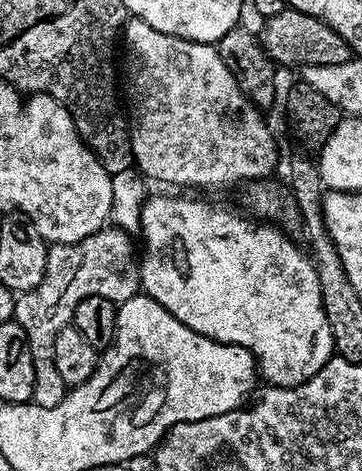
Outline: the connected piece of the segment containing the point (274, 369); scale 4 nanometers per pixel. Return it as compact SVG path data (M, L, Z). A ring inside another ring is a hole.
M152 196L144 203L141 210L140 234L144 238L144 250L148 255L143 255L140 262L140 285L143 293L152 297L158 304L162 304L183 326L189 326L194 332L198 332L207 338L213 338L215 342L223 342L226 346L241 346L252 353L255 358L259 373L273 387L300 386L302 380L302 368L322 369L328 359L333 357L334 349L330 330L330 324L326 320L326 312L322 304L322 292L318 284L316 267L307 253L304 254L295 246L293 239L281 227L269 224L263 220L251 220L247 222L240 214L232 210L223 210L222 207L212 207L208 202L195 202L192 198L157 198Z

